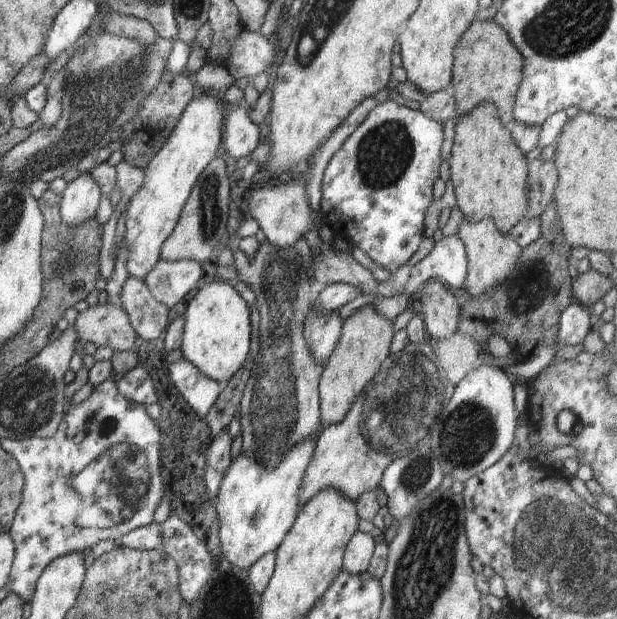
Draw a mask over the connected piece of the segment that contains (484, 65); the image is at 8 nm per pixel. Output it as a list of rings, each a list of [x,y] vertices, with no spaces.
[[[477,19],[462,36],[453,51],[451,87],[456,100],[457,116],[471,112],[478,104],[489,100],[496,105],[500,121],[511,126],[512,112],[520,87],[524,60],[509,35],[495,21]]]

